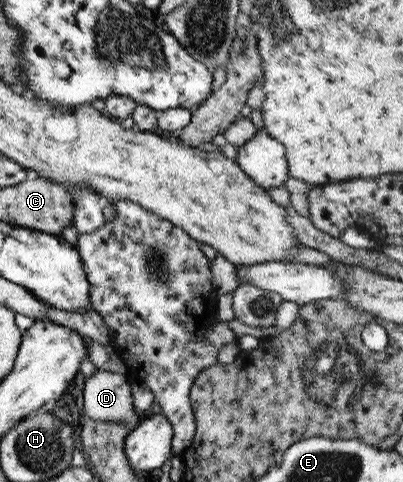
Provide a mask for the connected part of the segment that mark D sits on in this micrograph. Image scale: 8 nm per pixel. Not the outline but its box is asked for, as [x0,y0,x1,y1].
[83,369,139,427]

